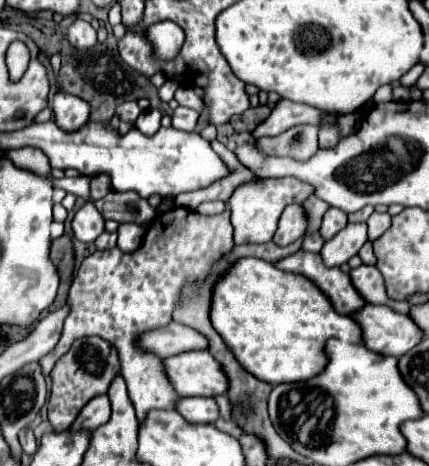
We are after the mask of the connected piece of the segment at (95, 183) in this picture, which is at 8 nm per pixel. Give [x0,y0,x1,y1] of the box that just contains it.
[91,175,111,201]

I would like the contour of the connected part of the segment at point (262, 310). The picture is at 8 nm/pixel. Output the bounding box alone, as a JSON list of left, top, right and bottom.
[211,257,361,385]

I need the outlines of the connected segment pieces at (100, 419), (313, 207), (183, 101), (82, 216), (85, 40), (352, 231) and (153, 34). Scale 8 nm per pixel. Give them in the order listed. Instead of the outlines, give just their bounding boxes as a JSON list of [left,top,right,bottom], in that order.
[[71,395,111,431],[303,195,329,231],[174,85,204,116],[73,201,105,243],[67,17,97,49],[321,223,367,267],[147,21,185,59]]

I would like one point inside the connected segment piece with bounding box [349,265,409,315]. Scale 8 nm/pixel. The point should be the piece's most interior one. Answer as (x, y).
(366, 279)

